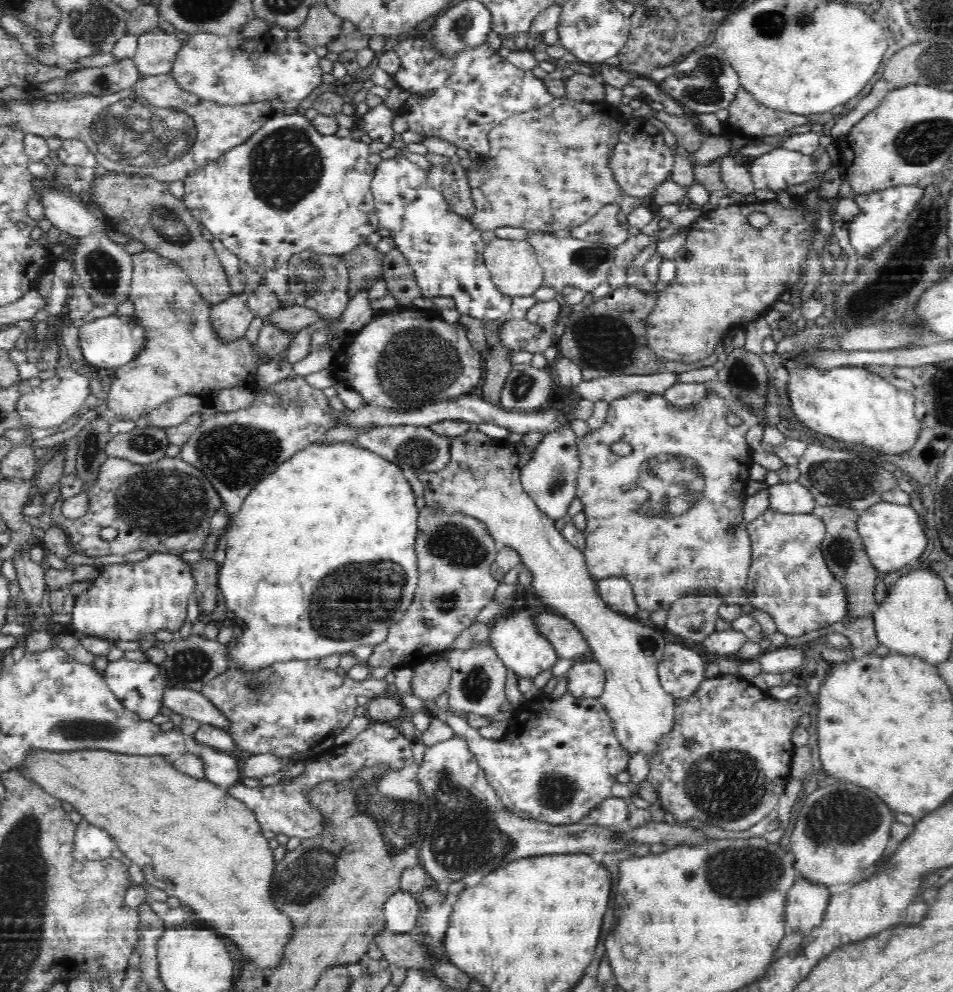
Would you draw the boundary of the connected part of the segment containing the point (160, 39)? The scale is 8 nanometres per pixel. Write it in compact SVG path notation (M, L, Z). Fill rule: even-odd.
M164 27L138 36L138 48L132 59L142 77L171 72L175 54L183 44L175 35L175 31Z

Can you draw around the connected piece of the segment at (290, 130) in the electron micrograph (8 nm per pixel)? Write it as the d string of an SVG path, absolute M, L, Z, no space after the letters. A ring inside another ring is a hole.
M278 111L273 118L268 120L264 126L260 127L245 143L226 151L220 158L213 160L212 163L205 164L200 170L194 171L184 178L185 195L182 201L192 217L208 229L214 239L221 241L226 249L238 257L240 262L239 273L249 275L253 272L264 276L266 272L276 271L280 265L289 262L290 258L305 251L314 252L320 256L342 256L346 252L354 251L354 248L361 247L367 243L367 238L373 232L377 232L379 219L375 214L375 203L371 192L371 180L373 179L376 167L370 165L369 144L362 141L350 139L350 137L338 137L336 135L320 134L311 120L301 113L285 114Z

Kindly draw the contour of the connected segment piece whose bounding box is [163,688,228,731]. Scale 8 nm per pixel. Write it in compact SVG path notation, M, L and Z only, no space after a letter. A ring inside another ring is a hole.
M167 688L163 704L183 718L196 720L200 725L208 723L228 731L227 720L224 720L214 704L211 704L211 701L201 692L184 688Z

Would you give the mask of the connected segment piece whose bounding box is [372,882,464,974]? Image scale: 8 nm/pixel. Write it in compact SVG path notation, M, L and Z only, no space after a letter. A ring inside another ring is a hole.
M461 882L449 883L447 886L448 899L442 904L428 908L426 912L421 912L416 922L416 928L406 933L395 933L384 928L384 931L380 932L377 938L373 940L373 946L380 949L383 958L391 964L391 967L399 967L404 970L414 968L414 970L430 971L430 974L433 974L435 961L438 963L449 962L449 957L444 949L444 937L447 933L446 929L449 925L454 903L463 889L464 885Z

